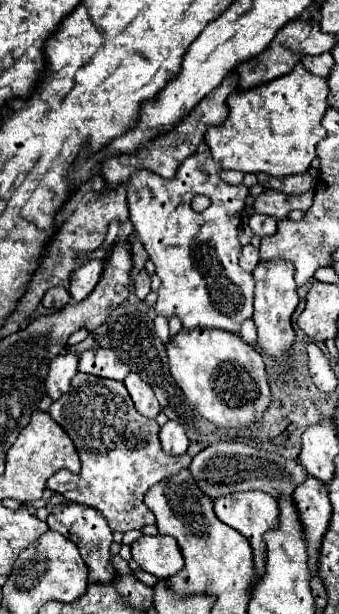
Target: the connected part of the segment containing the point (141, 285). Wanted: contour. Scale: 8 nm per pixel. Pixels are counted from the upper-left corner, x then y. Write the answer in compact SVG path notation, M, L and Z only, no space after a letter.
M146 271L134 275L134 293L138 299L144 299L150 293L150 277L146 275Z

